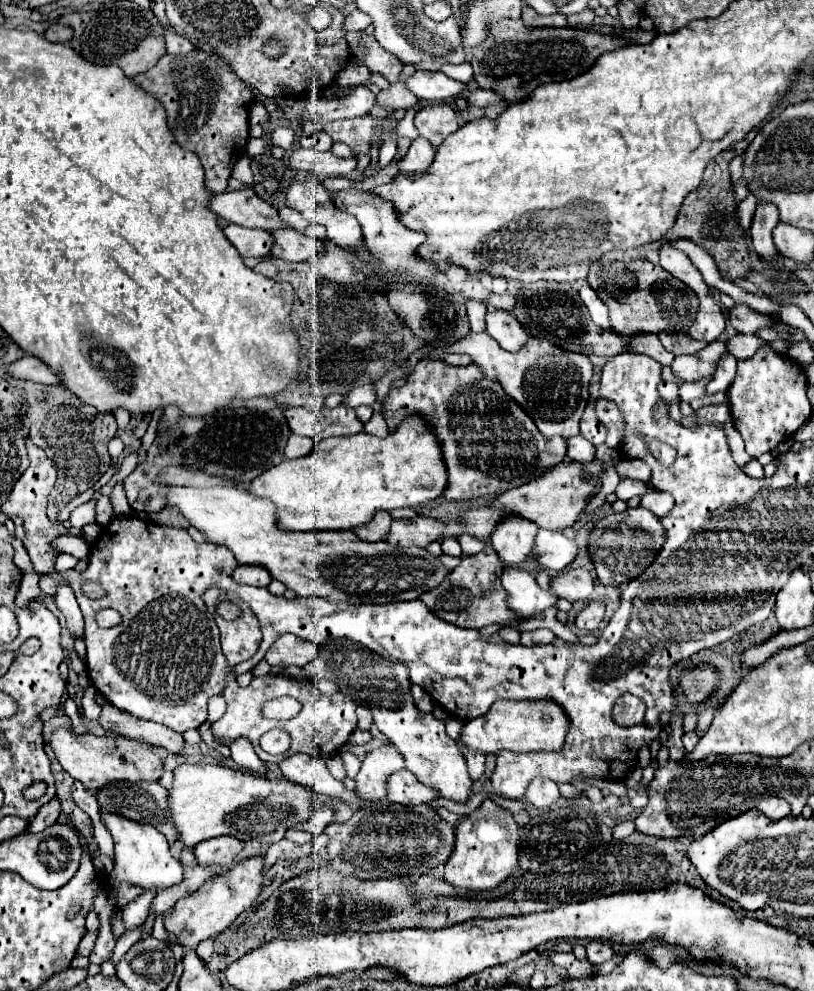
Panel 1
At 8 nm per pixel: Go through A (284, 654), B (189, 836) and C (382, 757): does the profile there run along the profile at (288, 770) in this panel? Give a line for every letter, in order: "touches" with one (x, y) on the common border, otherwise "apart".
A: apart
B: touches (298, 784)
C: touches (357, 798)

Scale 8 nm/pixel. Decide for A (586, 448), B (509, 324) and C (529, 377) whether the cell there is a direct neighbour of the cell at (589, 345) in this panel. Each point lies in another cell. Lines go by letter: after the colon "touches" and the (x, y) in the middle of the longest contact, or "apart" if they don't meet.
A: apart
B: touches (521, 324)
C: touches (559, 346)

